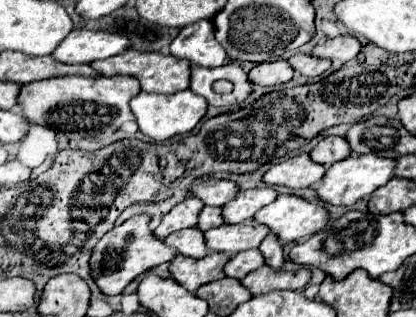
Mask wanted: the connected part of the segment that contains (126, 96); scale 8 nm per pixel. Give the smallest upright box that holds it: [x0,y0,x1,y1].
[17,75,141,133]

